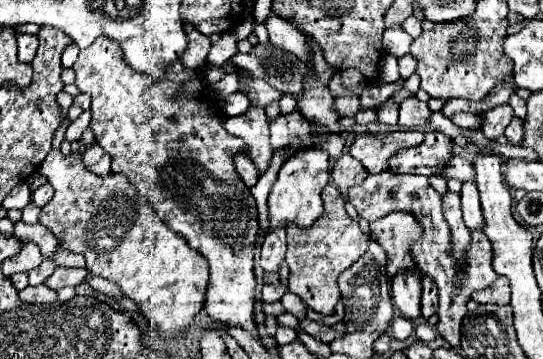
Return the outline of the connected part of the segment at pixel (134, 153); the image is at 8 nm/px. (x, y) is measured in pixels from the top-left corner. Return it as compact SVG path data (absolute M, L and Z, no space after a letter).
M99 36L97 43L88 49L82 49L76 63L72 65L76 73L76 85L80 91L92 97L92 121L90 129L96 143L112 157L112 171L122 173L136 187L138 195L144 197L158 213L158 217L176 233L180 233L186 243L196 249L210 265L210 289L206 293L204 311L208 317L224 325L226 329L238 327L248 331L254 339L260 339L254 305L256 305L256 275L254 275L254 247L260 233L256 199L252 197L246 183L234 169L232 153L244 151L244 143L238 137L232 137L224 127L224 113L220 119L218 109L202 109L202 97L178 97L172 99L172 93L178 85L192 77L194 71L184 69L176 61L168 71L168 77L160 85L152 85L146 73L130 69L120 55L116 41Z

